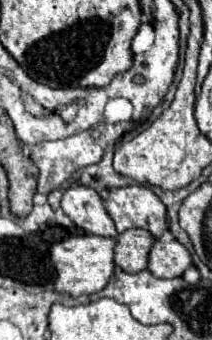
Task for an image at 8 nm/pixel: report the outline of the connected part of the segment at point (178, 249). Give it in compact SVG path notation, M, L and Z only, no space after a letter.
M155 241L153 243L149 251L147 269L155 277L175 279L175 277L181 277L187 267L191 267L191 255L179 241L171 241L171 243Z

